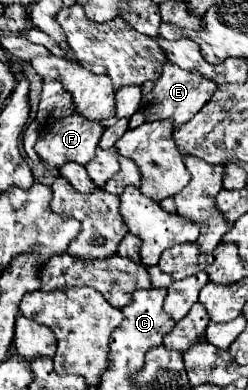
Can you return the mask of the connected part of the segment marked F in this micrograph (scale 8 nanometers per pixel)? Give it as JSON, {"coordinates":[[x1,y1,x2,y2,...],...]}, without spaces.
{"coordinates":[[72,113,58,119,52,127,42,129,34,149,50,167,60,167,60,163,68,161,86,165,94,159,102,133,104,127,98,121]]}

